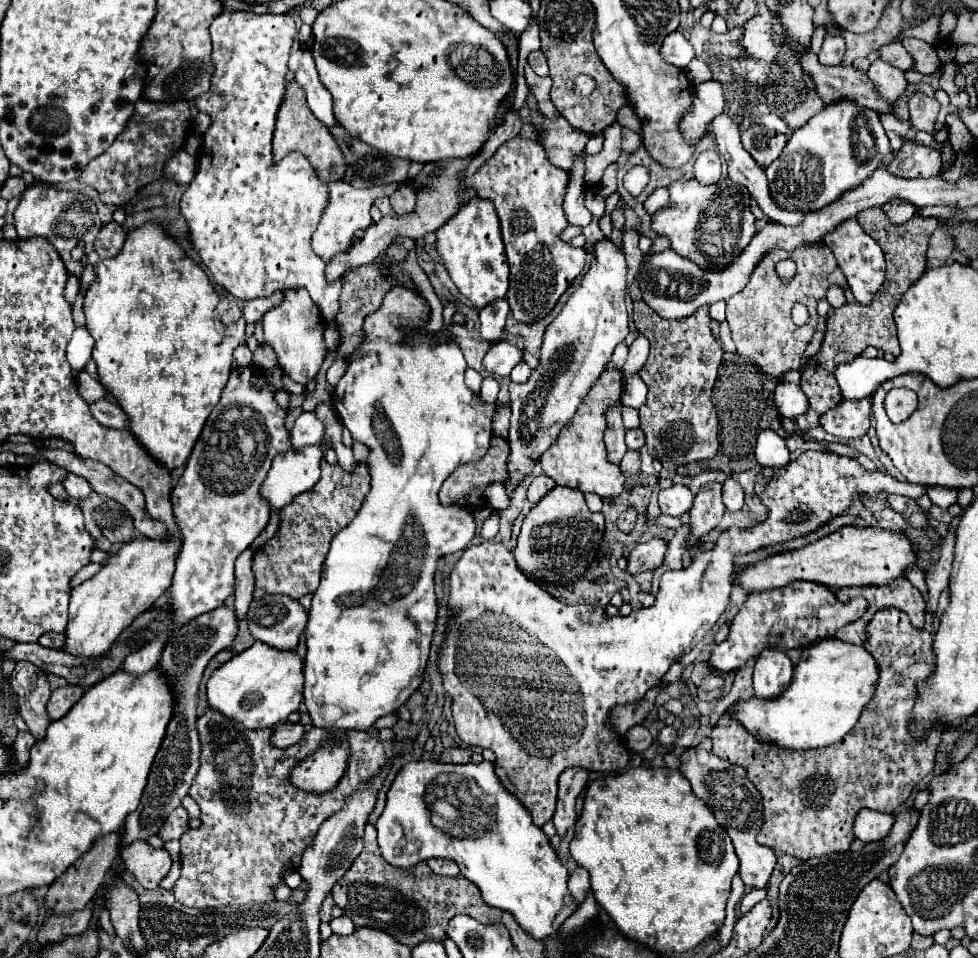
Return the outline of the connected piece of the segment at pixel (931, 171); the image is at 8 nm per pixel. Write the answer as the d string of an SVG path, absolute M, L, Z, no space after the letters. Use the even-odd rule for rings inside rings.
M903 144L887 170L901 178L933 178L941 170L941 154L935 148Z

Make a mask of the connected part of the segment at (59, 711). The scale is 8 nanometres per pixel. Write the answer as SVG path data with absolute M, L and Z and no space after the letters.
M65 686L65 688L57 688L51 692L51 698L47 702L47 714L51 720L59 720L61 716L65 716L73 704L83 696L83 688L79 686Z

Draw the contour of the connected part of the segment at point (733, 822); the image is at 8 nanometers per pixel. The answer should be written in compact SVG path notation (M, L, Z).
M703 738L699 746L687 748L681 754L679 770L691 782L693 794L707 804L717 822L727 830L729 838L733 840L737 858L741 862L739 876L745 882L745 886L765 888L775 868L775 852L757 842L757 834L763 826L763 804L759 790L747 778L747 770L743 770L743 766L735 766L733 762L711 754L711 738Z

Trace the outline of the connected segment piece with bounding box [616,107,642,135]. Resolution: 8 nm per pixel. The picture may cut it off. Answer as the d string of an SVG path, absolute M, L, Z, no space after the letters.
M623 107L621 110L619 110L616 121L620 124L620 126L626 127L641 135L642 127L632 108Z

